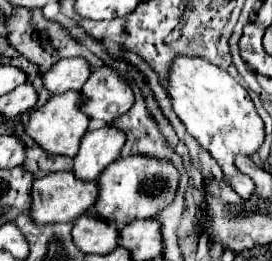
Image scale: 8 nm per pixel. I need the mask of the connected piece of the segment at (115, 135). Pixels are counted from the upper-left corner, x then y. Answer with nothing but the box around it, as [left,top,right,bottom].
[72,126,122,182]

